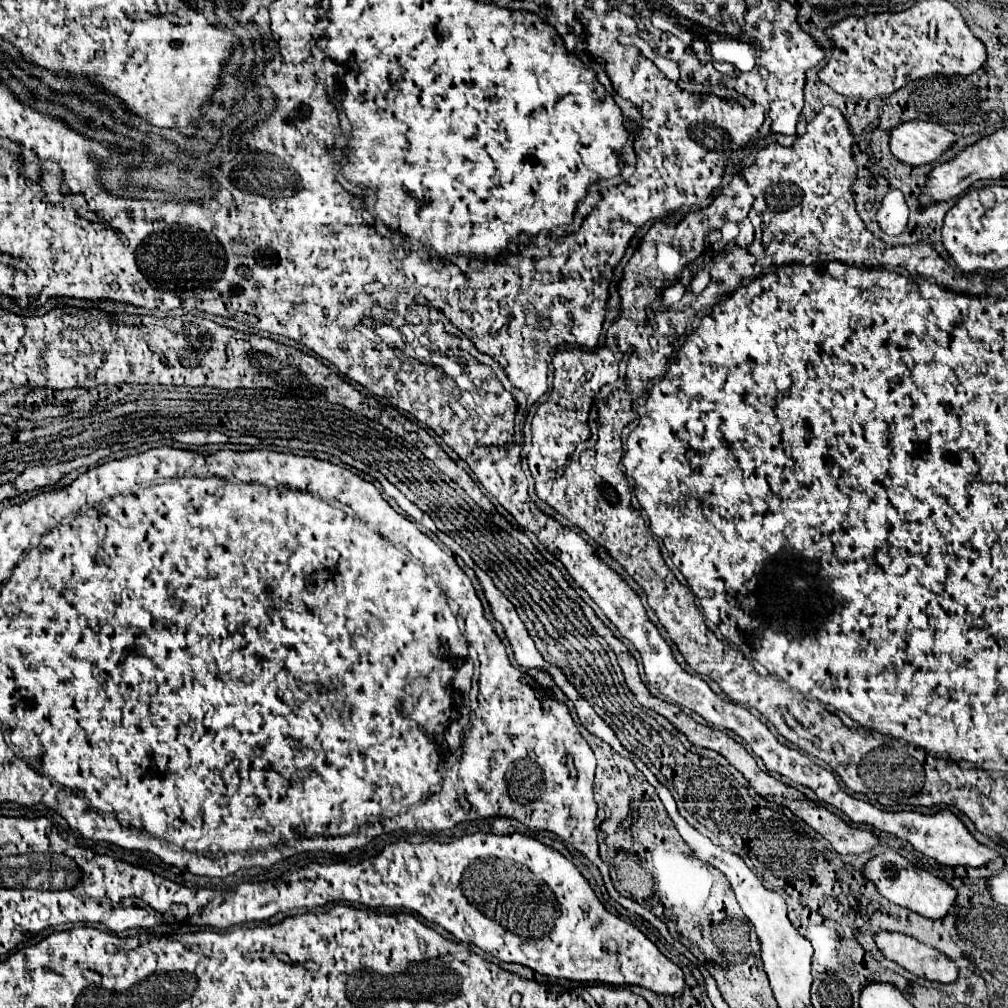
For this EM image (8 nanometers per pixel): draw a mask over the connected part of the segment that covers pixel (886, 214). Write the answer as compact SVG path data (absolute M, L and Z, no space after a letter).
M890 190L882 200L876 215L879 227L890 236L897 236L906 229L909 207L899 190Z

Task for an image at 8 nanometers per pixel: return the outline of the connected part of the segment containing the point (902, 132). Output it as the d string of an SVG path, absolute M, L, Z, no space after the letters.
M908 121L892 129L890 149L894 157L908 165L934 163L956 143L956 135L942 125Z

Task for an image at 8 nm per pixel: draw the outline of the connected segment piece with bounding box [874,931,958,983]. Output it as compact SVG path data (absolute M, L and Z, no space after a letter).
M882 931L874 937L874 941L884 957L918 977L940 983L954 983L958 977L956 963L950 957L944 957L938 949L930 949L930 945L924 945L910 935Z

